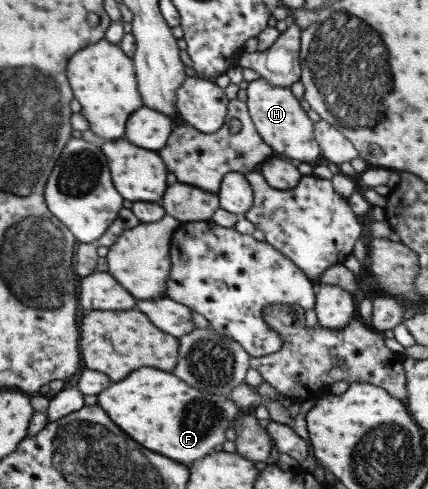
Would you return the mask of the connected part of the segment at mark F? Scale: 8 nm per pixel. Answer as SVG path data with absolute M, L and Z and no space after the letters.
M156 368L134 370L126 380L100 392L98 404L106 410L110 420L136 442L180 464L192 464L204 458L214 446L226 442L224 432L242 414L230 397L200 392L178 376Z

